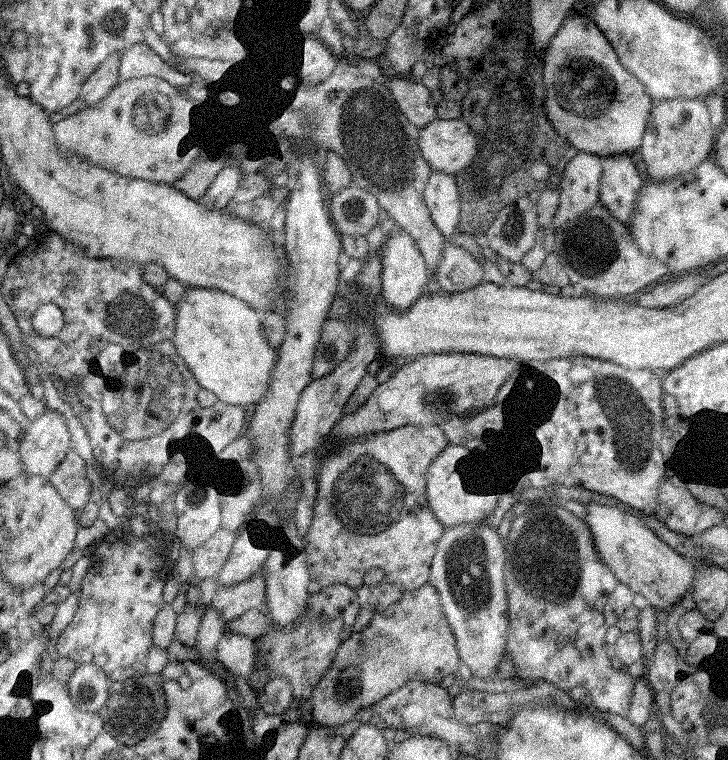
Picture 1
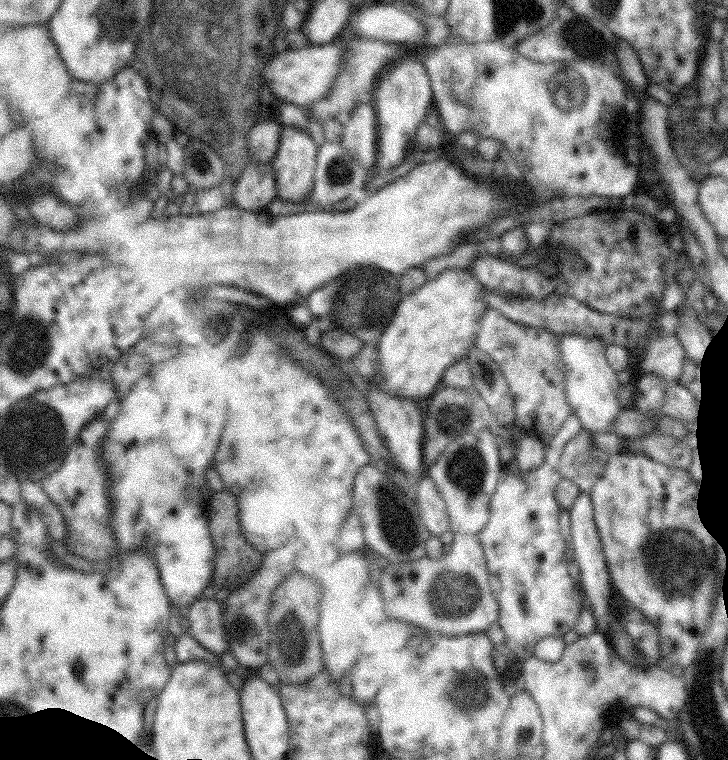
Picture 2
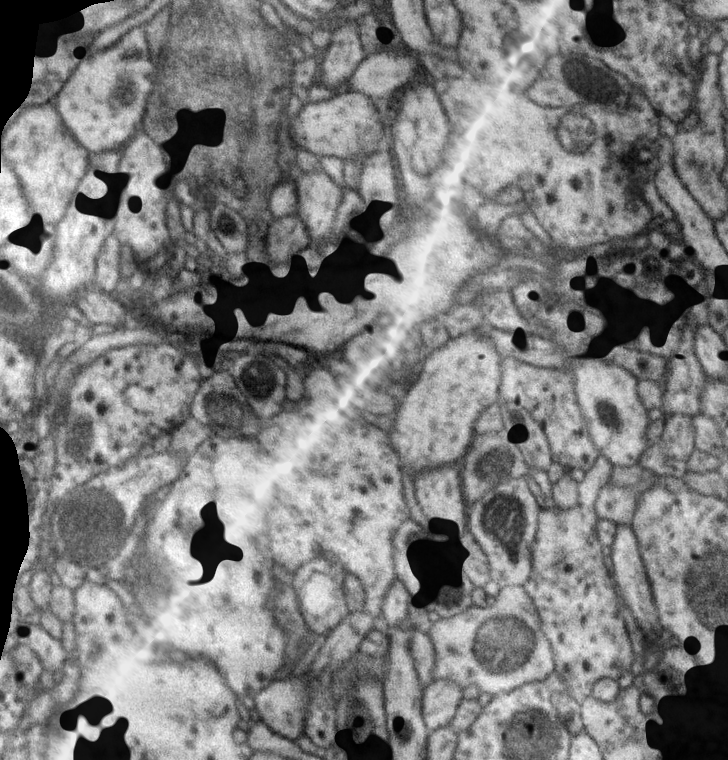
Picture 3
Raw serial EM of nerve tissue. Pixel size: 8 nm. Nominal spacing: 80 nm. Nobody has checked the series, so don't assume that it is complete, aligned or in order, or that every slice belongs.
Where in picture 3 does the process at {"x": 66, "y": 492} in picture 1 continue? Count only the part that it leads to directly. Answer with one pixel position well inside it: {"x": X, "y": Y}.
{"x": 614, "y": 504}

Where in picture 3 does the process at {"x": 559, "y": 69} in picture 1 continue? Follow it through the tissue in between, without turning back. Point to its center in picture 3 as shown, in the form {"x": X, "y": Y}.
{"x": 100, "y": 102}

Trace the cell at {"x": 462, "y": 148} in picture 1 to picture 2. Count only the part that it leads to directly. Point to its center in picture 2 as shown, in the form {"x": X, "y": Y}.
{"x": 301, "y": 78}

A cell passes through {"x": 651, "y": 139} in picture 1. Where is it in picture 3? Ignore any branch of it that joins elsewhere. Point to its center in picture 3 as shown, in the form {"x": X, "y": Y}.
{"x": 47, "y": 165}

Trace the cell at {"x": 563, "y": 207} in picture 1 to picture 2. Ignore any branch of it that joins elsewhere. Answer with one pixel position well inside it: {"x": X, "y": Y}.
{"x": 123, "y": 113}

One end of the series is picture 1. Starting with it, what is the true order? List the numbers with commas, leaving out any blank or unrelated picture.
1, 2, 3

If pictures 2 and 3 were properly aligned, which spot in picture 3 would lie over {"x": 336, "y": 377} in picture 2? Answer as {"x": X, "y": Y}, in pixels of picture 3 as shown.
{"x": 371, "y": 439}

